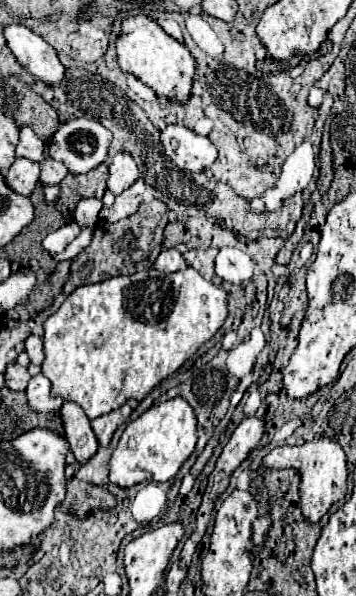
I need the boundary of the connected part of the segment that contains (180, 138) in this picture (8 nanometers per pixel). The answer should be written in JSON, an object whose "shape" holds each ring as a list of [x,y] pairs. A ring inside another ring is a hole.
{"shape":[[[172,124],[160,134],[160,142],[164,146],[166,156],[182,170],[188,172],[202,172],[208,168],[216,156],[218,150],[206,136],[198,136],[196,132],[188,130],[186,126]]]}

